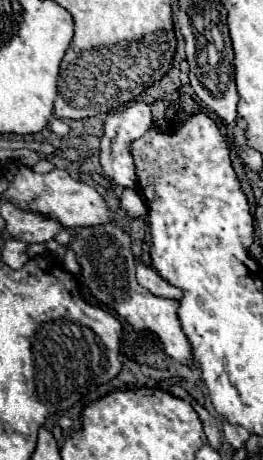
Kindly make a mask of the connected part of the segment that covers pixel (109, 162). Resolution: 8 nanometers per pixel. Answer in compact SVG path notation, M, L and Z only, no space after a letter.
M132 100L122 110L108 114L102 128L102 138L100 138L100 166L114 184L124 188L136 188L136 172L134 172L136 168L132 164L132 156L128 148L130 148L130 142L140 138L150 124L152 124L152 112L150 112L150 104L144 100Z

